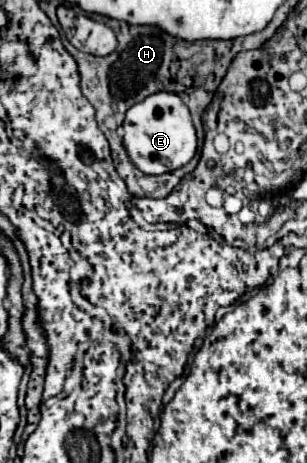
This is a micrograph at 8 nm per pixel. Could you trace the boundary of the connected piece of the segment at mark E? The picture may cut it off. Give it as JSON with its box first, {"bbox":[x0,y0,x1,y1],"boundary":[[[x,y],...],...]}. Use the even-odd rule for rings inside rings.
{"bbox":[123,91,197,175],"boundary":[[[157,91],[133,105],[123,121],[123,145],[131,161],[147,175],[161,175],[187,165],[197,151],[197,133],[183,99],[177,93]]]}

